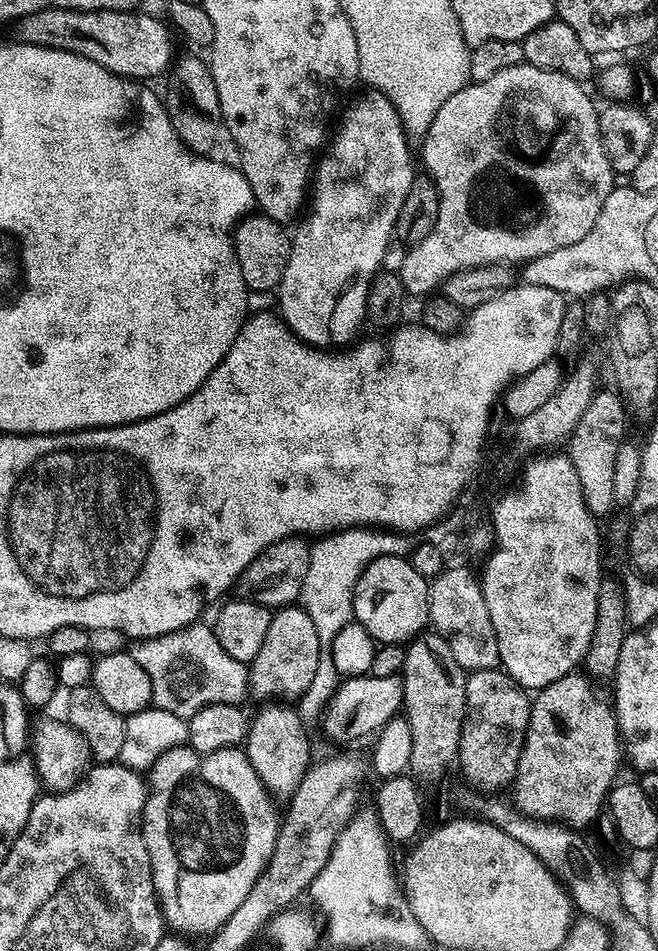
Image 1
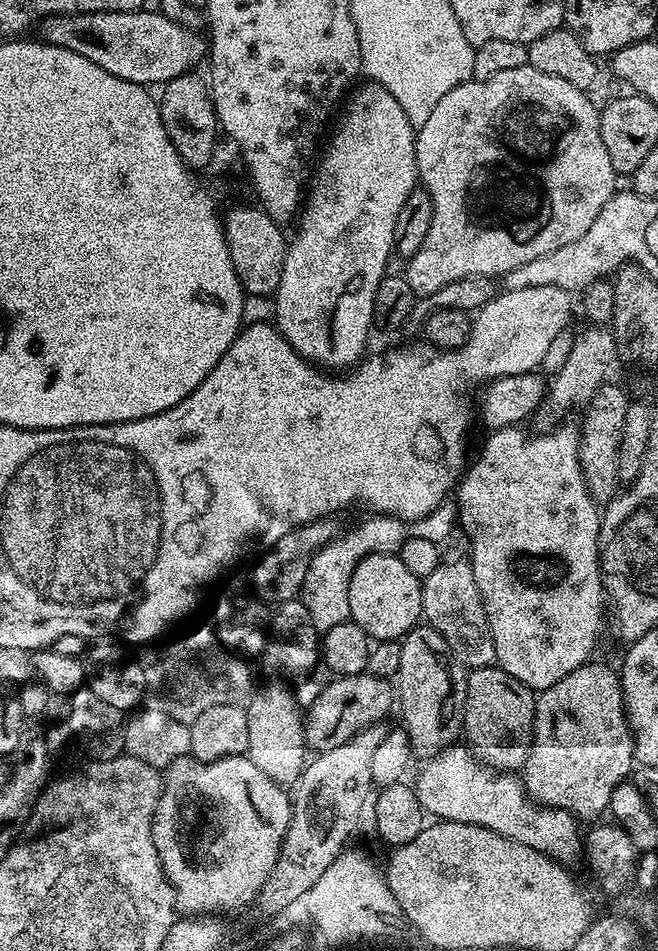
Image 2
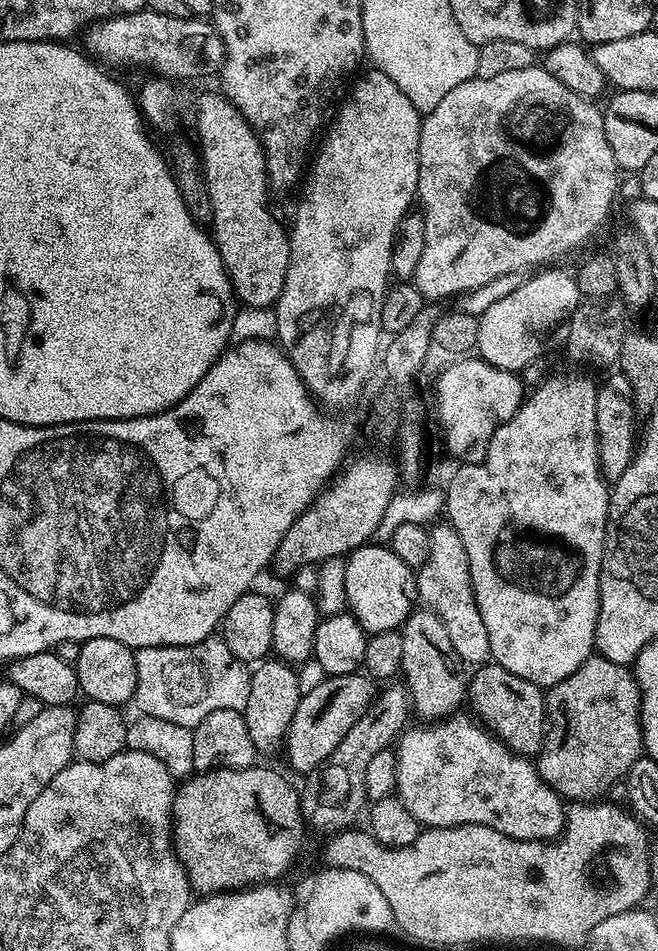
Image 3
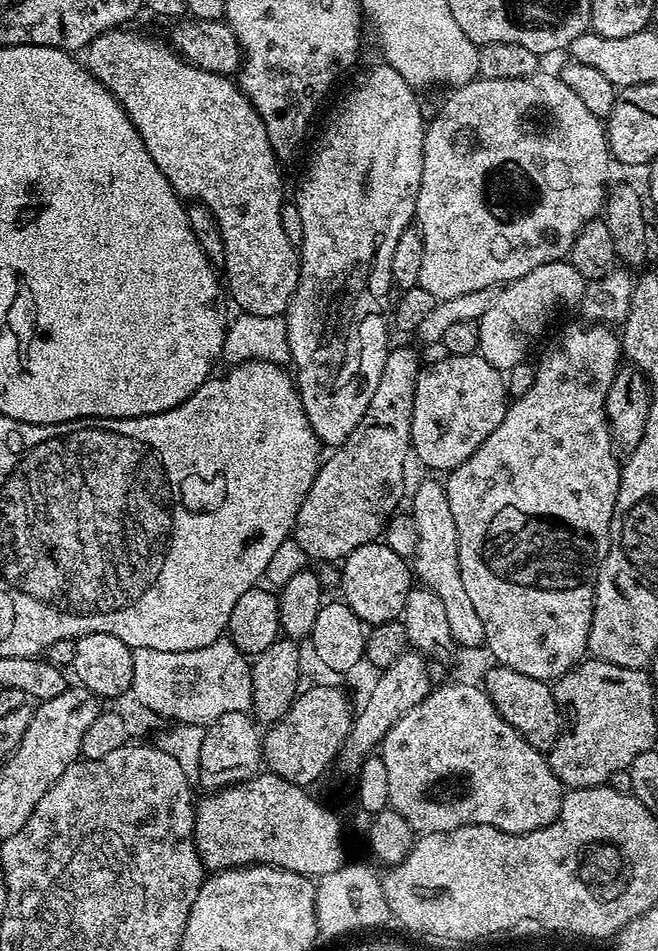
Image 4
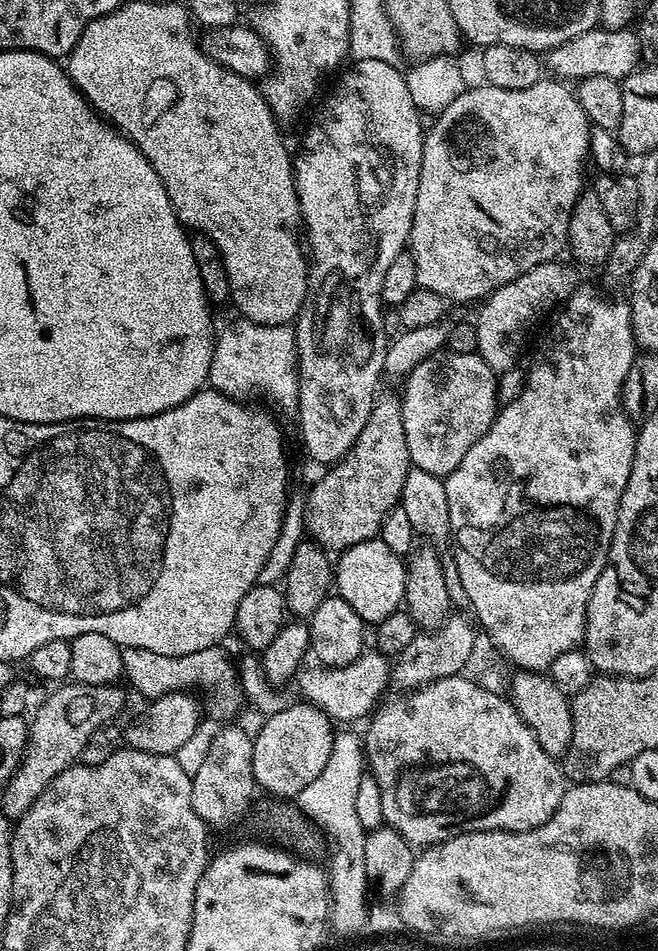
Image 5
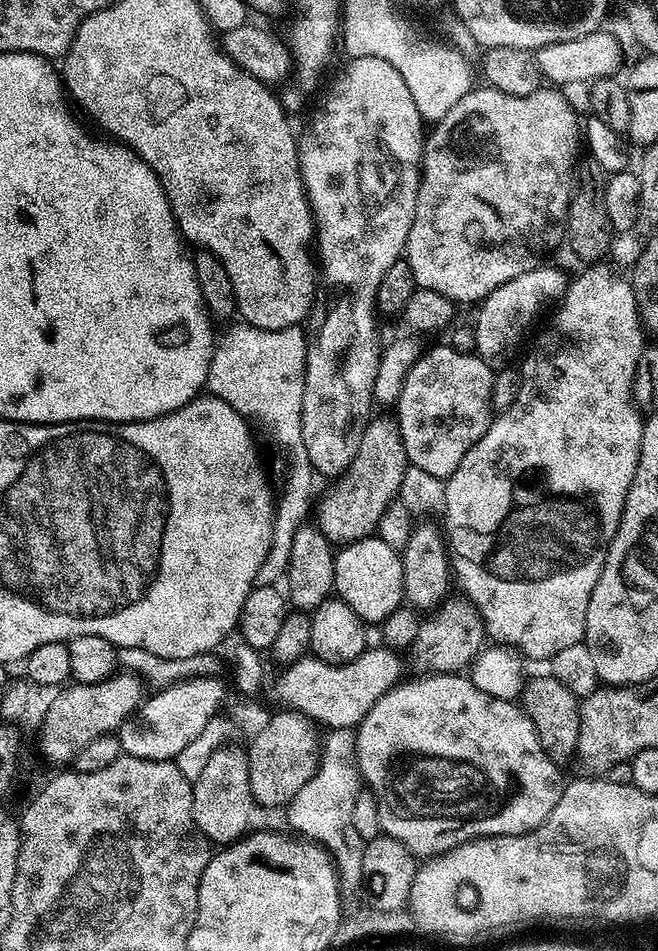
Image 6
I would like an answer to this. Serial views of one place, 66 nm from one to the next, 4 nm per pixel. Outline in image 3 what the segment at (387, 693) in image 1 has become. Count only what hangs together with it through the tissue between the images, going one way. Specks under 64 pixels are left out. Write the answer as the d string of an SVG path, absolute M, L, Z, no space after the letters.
M363 675L329 676L321 681L301 695L298 710L294 710L294 722L290 722L282 745L283 755L288 755L293 770L301 774L314 771L332 753L374 699L374 691Z

